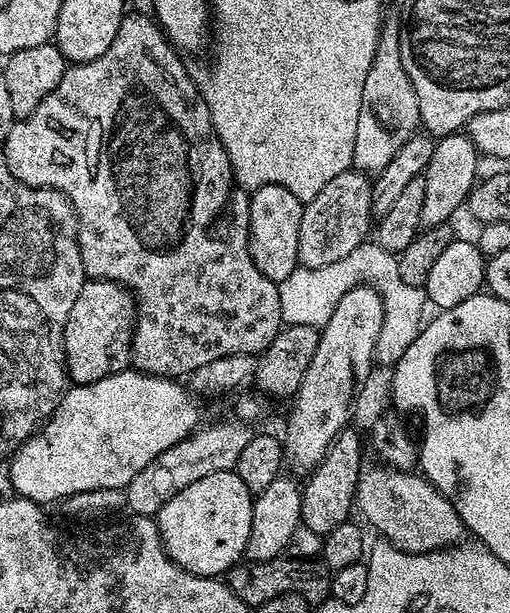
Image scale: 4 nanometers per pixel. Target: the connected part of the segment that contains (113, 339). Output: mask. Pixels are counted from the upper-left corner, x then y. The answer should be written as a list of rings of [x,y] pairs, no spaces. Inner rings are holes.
[[[88,279],[82,285],[82,293],[78,293],[78,297],[74,301],[74,306],[70,308],[70,317],[66,317],[66,325],[64,326],[64,370],[67,371],[69,380],[73,384],[93,383],[94,381],[102,381],[102,377],[110,377],[119,371],[129,370],[130,360],[132,357],[132,331],[136,327],[136,302],[132,300],[132,293],[125,287],[121,287],[118,283],[111,283],[108,279]]]

